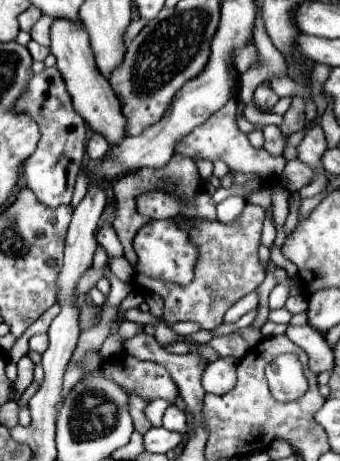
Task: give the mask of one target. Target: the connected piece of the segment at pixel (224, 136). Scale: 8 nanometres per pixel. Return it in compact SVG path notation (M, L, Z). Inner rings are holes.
M233 86L233 90L231 90L231 100L221 110L217 110L217 114L211 114L203 124L194 128L176 145L175 151L192 159L200 157L211 162L223 160L231 170L237 170L237 172L255 172L265 178L279 176L283 172L287 160L283 156L273 156L263 148L257 150L249 144L249 138L239 130L239 126L235 122L235 112L237 112L235 96L237 96L237 86Z

